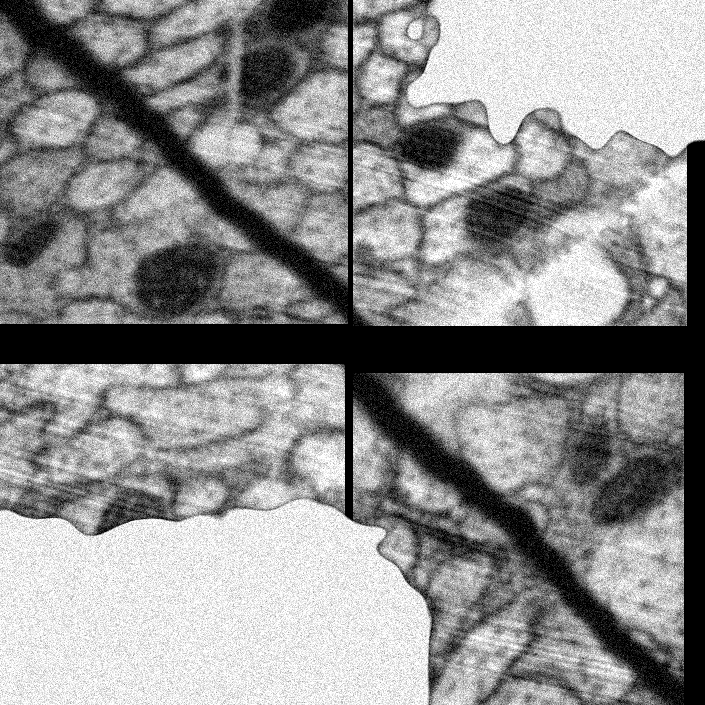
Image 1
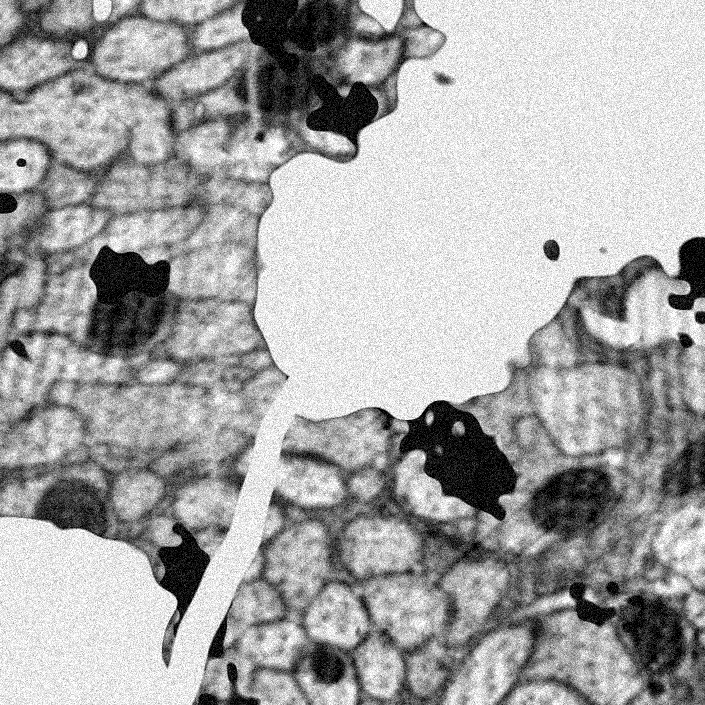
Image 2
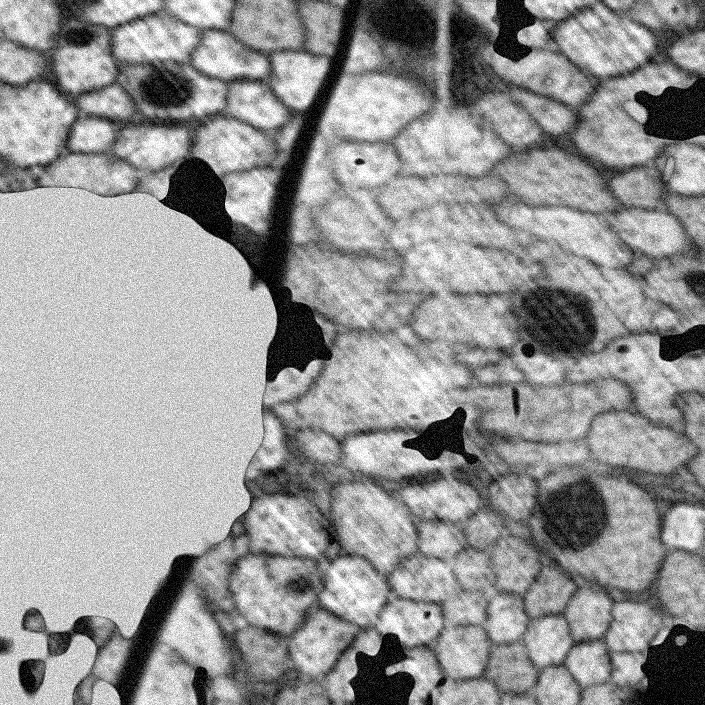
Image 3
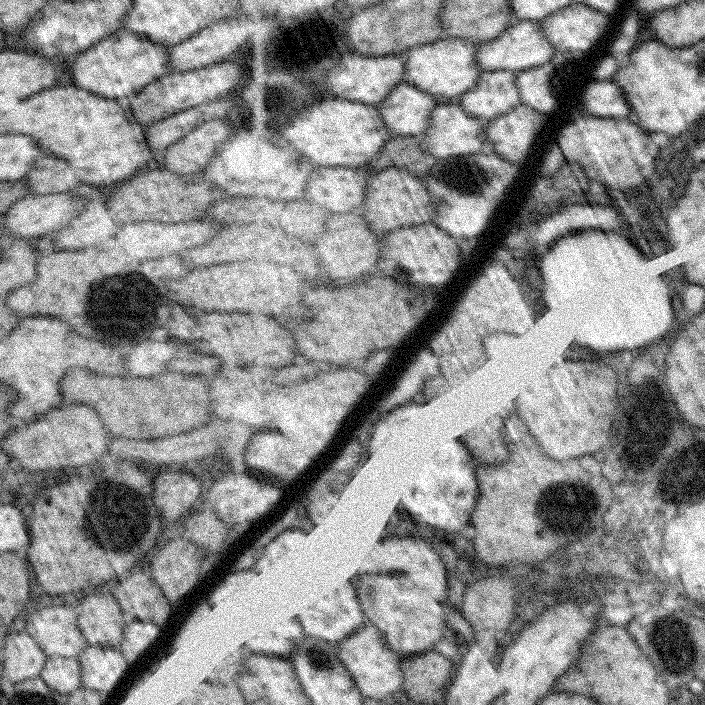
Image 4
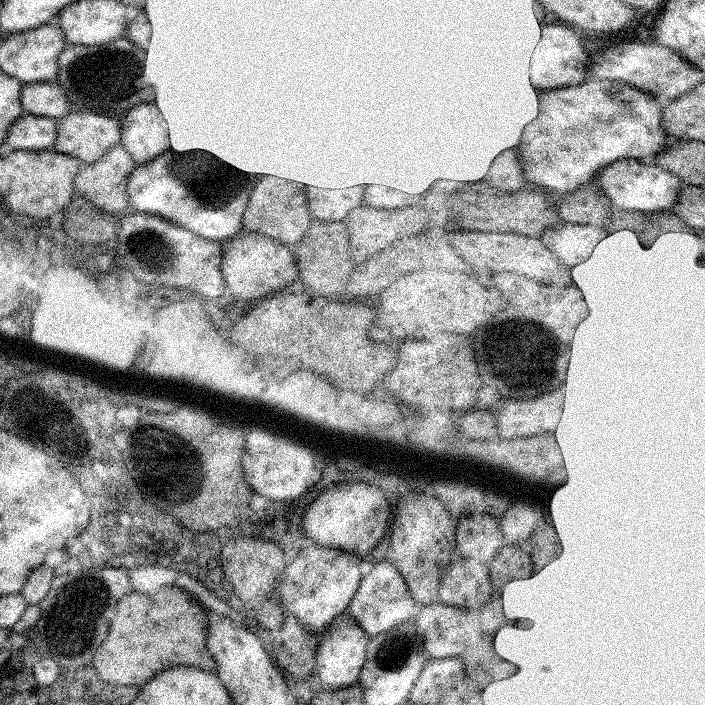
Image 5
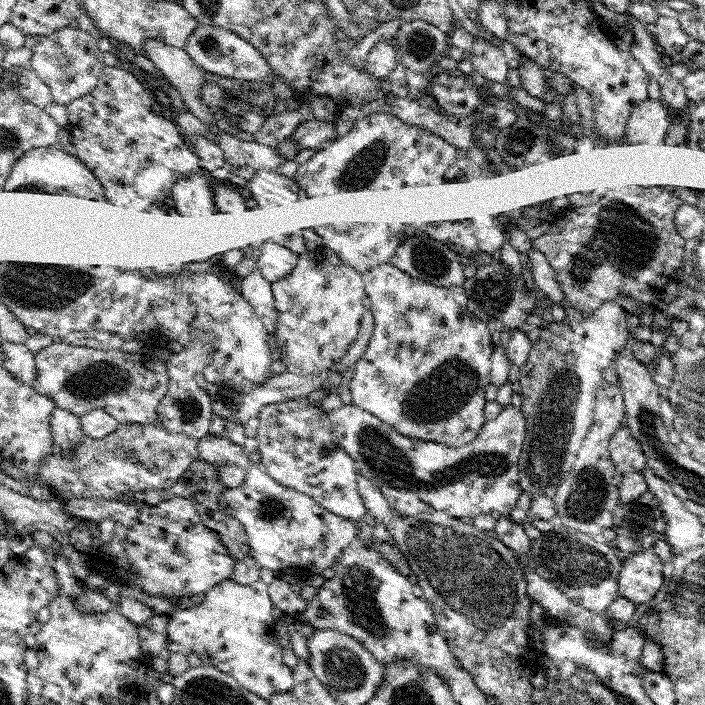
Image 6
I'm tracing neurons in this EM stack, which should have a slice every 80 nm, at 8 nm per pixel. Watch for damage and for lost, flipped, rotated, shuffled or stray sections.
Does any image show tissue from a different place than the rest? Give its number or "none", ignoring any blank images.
6

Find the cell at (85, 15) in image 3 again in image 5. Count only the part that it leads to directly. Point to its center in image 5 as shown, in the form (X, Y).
(39, 1)

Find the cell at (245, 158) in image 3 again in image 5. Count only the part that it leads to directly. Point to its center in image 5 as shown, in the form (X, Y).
(148, 130)

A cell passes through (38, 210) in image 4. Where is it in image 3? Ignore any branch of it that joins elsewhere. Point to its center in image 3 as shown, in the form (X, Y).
(659, 234)

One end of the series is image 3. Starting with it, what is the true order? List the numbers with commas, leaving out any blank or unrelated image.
3, 4, 1, 2, 5

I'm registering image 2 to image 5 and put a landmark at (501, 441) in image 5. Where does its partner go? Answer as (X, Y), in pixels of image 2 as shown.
(139, 386)

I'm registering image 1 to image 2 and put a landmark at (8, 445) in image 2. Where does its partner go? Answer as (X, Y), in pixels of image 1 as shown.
(72, 461)

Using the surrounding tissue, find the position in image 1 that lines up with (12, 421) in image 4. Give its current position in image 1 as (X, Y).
(39, 436)

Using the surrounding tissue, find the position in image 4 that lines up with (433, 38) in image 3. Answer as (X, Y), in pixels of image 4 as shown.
(267, 64)

